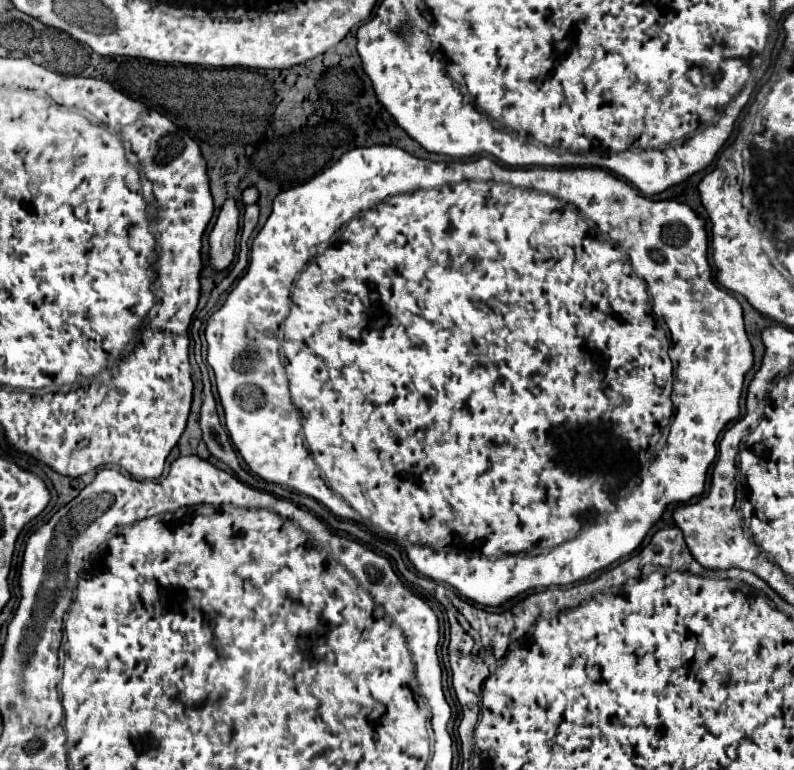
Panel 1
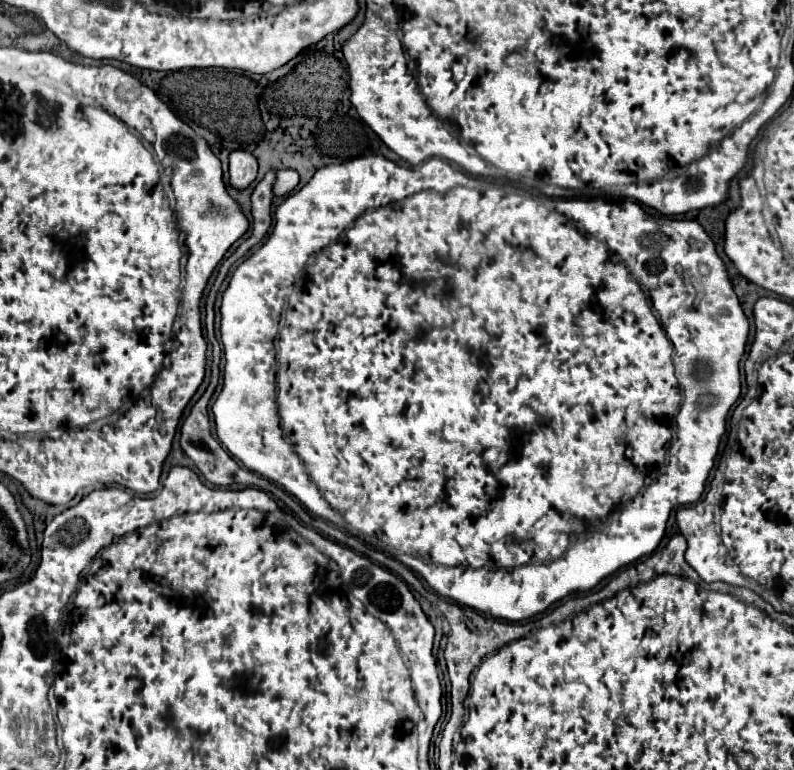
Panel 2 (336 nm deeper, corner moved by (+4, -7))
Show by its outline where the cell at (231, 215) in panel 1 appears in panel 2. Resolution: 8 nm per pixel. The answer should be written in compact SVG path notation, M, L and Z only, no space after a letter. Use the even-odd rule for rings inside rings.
M233 150L229 156L229 186L245 190L257 178L257 160L247 150Z

